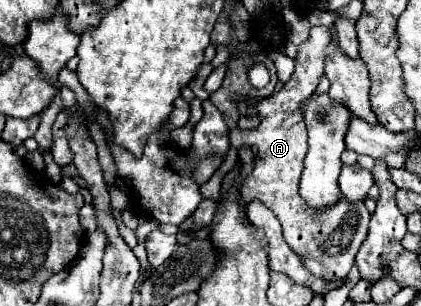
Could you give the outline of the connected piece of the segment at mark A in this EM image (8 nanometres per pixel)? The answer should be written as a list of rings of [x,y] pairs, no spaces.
[[[312,27],[308,41],[298,45],[298,53],[294,57],[296,67],[292,77],[284,83],[284,87],[278,93],[256,103],[254,109],[258,111],[260,125],[252,131],[231,130],[230,142],[237,150],[242,146],[258,147],[254,167],[240,187],[244,203],[260,201],[270,211],[274,211],[282,225],[284,241],[298,255],[298,259],[302,259],[304,267],[308,267],[308,271],[320,279],[334,281],[344,279],[350,267],[354,265],[354,257],[368,233],[370,213],[364,203],[348,203],[346,199],[340,199],[336,207],[328,207],[328,211],[320,211],[320,215],[316,215],[316,211],[308,211],[308,203],[304,203],[304,199],[298,193],[302,161],[308,149],[308,135],[300,105],[306,97],[310,97],[316,91],[316,85],[324,75],[326,47],[328,27]]]

